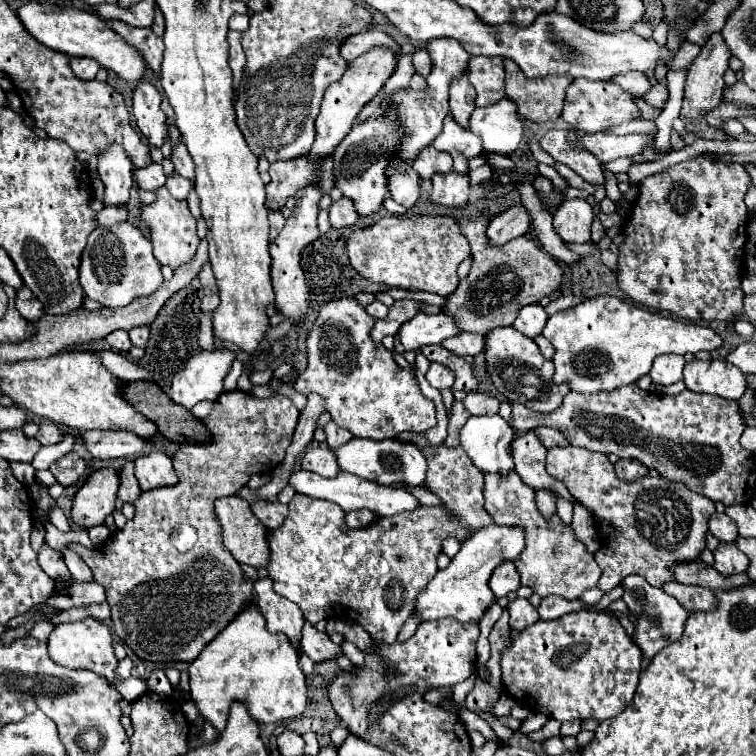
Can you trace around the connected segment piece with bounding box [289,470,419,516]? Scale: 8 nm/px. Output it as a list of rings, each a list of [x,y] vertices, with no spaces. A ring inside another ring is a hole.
[[[299,470],[291,476],[289,484],[299,492],[299,494],[305,494],[305,496],[311,496],[311,498],[319,498],[319,500],[329,500],[329,502],[335,502],[339,504],[345,512],[349,510],[361,510],[361,508],[369,508],[373,510],[375,514],[379,516],[395,516],[399,512],[407,512],[407,510],[417,510],[419,502],[417,498],[405,490],[405,488],[391,488],[391,486],[381,486],[377,482],[369,482],[361,476],[355,476],[355,474],[349,474],[349,472],[339,472],[335,478],[321,478],[313,472],[305,472],[305,470]]]

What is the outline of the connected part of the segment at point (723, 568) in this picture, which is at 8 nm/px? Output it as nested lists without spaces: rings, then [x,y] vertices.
[[[719,544],[715,550],[715,570],[723,576],[743,574],[749,566],[749,558],[735,544]]]

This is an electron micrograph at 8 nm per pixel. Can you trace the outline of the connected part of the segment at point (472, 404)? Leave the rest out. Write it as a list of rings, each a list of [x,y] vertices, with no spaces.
[[[469,392],[463,402],[473,416],[493,416],[499,412],[499,404],[501,404],[499,398],[479,392]]]

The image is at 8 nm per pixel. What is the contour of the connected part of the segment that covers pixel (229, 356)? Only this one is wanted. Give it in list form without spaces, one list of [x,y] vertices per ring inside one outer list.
[[[227,348],[199,350],[189,362],[173,376],[171,400],[193,408],[197,402],[215,400],[223,392],[223,380],[231,370],[235,354]]]

